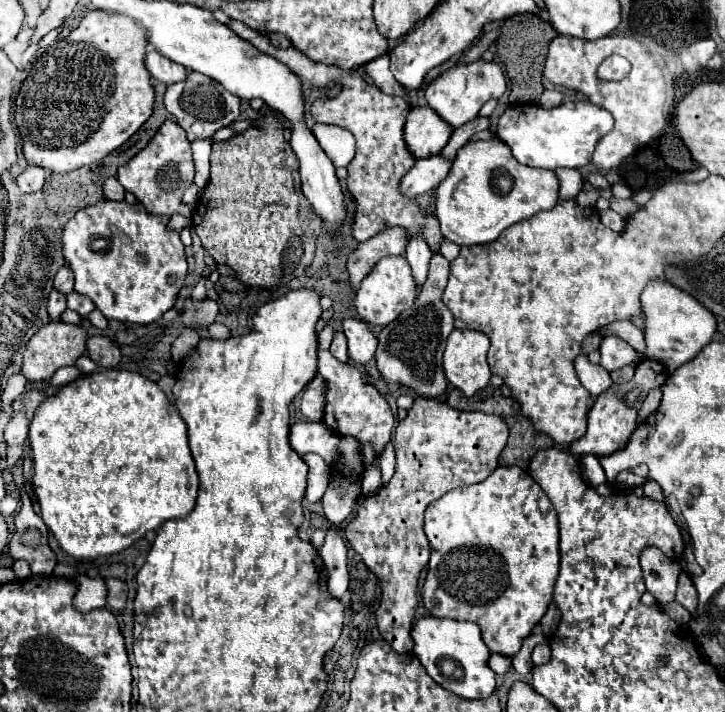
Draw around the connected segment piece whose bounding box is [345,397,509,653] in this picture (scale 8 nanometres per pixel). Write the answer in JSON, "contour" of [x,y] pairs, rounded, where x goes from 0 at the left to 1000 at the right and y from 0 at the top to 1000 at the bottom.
{"contour":[[[575,558],[564,574],[561,588],[550,591],[542,611],[542,628],[548,639],[548,659],[539,676],[523,687],[517,695],[501,698],[492,712],[492,726],[476,740],[476,754],[481,765],[501,782],[501,791],[512,805],[520,808],[526,819],[526,850],[520,855],[520,881],[526,895],[542,909],[545,917],[567,917],[570,897],[567,881],[575,858],[575,816],[581,799],[592,788],[594,765],[583,749],[583,718],[597,704],[611,698],[617,690],[636,681],[652,681],[669,676],[683,659],[688,636],[699,622],[699,597],[686,583],[672,583],[661,577],[633,577],[619,572],[606,560]]]}

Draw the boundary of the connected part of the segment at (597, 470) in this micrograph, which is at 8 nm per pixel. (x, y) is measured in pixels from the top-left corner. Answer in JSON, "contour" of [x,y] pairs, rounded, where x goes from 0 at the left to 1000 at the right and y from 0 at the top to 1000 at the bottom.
{"contour":[[[807,639],[807,642],[804,642],[801,664],[804,664],[804,673],[807,673],[812,681],[818,681],[818,684],[834,678],[834,664],[832,664],[832,659],[829,659],[829,653],[826,653],[826,647],[823,647],[821,639]]]}

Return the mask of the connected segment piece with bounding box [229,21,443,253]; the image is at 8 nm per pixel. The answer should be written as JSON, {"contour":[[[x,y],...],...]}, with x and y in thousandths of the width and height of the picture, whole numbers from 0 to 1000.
{"contour":[[[319,29],[316,38],[330,52],[335,52],[346,63],[352,63],[360,74],[368,74],[368,77],[390,86],[393,91],[399,91],[415,111],[423,111],[423,114],[429,114],[434,119],[443,119],[443,122],[457,119],[462,114],[468,114],[473,119],[470,131],[463,136],[436,140],[428,150],[428,159],[437,173],[476,178],[492,195],[492,215],[490,215],[487,226],[479,232],[479,240],[481,240],[479,265],[481,265],[481,271],[490,282],[490,308],[487,308],[487,319],[484,319],[487,336],[498,341],[498,338],[506,338],[506,336],[517,333],[520,327],[526,327],[537,319],[556,319],[564,327],[564,333],[583,330],[586,338],[594,344],[594,353],[606,355],[606,344],[608,344],[611,333],[608,333],[608,324],[606,324],[603,305],[583,296],[578,291],[575,279],[559,277],[550,268],[553,249],[575,226],[564,215],[564,209],[559,204],[559,195],[556,195],[556,176],[559,176],[559,167],[561,167],[567,150],[553,136],[531,133],[528,128],[523,128],[520,119],[503,117],[501,108],[498,108],[501,97],[473,100],[468,94],[454,94],[454,91],[429,86],[426,80],[421,80],[407,66],[382,69],[371,60],[371,52],[343,41],[338,32],[330,32],[330,29]]]}

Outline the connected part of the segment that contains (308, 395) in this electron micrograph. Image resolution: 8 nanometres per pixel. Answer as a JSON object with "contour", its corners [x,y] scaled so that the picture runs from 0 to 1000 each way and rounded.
{"contour":[[[437,527],[418,549],[415,560],[415,580],[418,586],[446,586],[448,574],[448,535],[443,527]]]}

